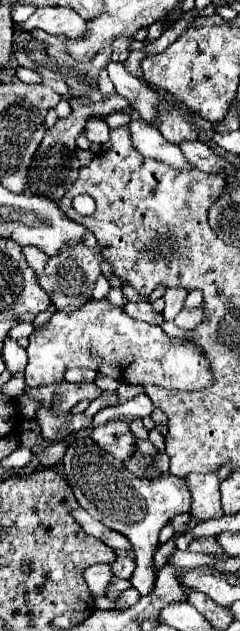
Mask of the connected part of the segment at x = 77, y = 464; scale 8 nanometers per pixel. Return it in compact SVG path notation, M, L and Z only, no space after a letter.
M40 408L38 414L36 414L36 422L40 426L40 434L44 440L54 440L58 438L58 442L66 444L66 454L64 454L64 460L62 460L62 466L64 466L64 478L68 480L78 504L90 512L98 522L102 522L104 526L108 526L110 530L116 530L120 534L124 534L130 544L132 544L132 550L136 554L136 570L130 578L132 586L142 594L150 594L150 590L154 588L154 582L156 582L156 570L154 570L154 550L158 548L158 532L178 514L184 514L190 510L190 492L188 488L184 486L184 478L178 478L178 476L172 476L172 474L166 474L158 480L140 480L136 478L134 474L130 474L124 464L116 458L112 458L110 454L106 454L94 440L86 440L82 436L76 436L76 434L64 434L64 428L66 424L72 420L72 412L60 412L60 410L54 410L54 408Z

